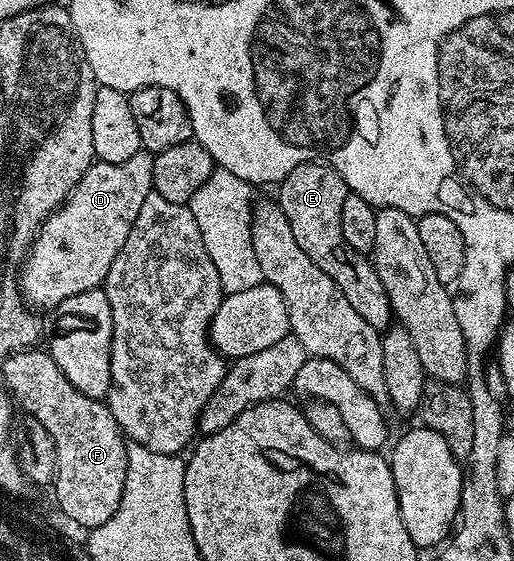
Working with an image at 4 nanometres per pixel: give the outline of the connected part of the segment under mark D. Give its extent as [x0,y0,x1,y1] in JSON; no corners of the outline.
[19,151,154,305]

